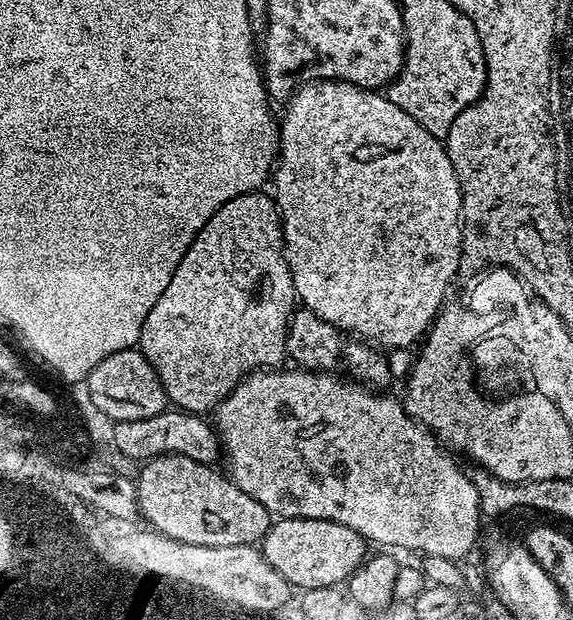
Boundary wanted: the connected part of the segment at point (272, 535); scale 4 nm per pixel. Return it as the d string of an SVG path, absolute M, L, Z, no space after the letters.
M280 518L269 528L262 541L262 551L268 565L289 585L297 584L300 590L330 588L347 581L351 574L364 563L366 559L364 548L366 548L366 542L358 533L338 522L329 520L286 520Z

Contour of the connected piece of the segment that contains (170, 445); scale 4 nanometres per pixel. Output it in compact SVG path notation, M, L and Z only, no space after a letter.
M165 410L154 414L154 418L141 420L117 420L113 426L113 440L110 443L115 450L121 451L127 457L143 462L153 460L155 456L185 456L196 460L199 464L215 465L222 456L220 437L213 425L207 419L193 412Z

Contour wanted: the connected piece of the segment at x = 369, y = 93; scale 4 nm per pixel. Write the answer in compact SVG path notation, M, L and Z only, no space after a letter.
M311 80L288 97L286 107L288 109L284 112L284 120L282 116L278 124L280 143L278 159L274 165L274 199L280 210L280 222L284 226L284 257L290 266L297 301L341 333L352 332L348 334L381 349L404 348L412 343L415 345L440 313L445 284L454 278L456 272L461 271L460 252L465 251L464 229L460 218L460 183L448 157L447 147L437 137L431 136L421 124L414 122L406 110L394 106L394 102L390 102L383 91L359 88L350 82Z

